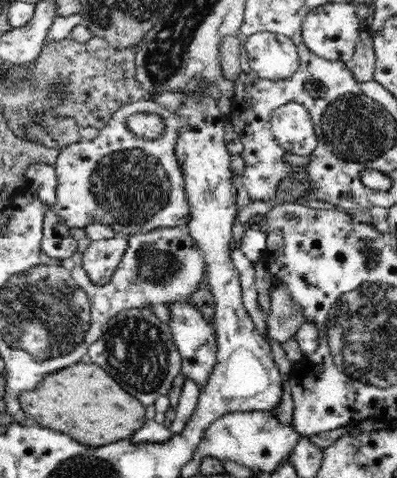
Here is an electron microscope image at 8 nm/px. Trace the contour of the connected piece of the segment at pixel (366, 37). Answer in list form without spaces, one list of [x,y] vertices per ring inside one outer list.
[[[366,28],[360,32],[353,57],[346,64],[357,82],[373,81],[376,57],[372,37]]]

